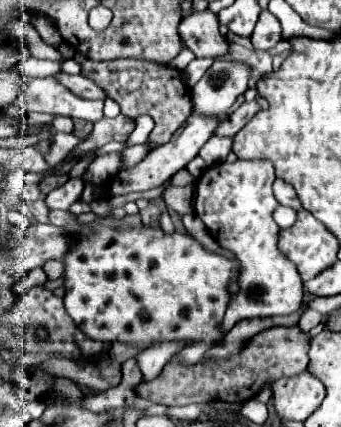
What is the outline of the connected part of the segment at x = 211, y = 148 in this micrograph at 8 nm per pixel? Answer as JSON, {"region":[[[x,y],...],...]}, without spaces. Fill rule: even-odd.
{"region":[[[211,137],[209,143],[205,143],[199,151],[199,155],[203,157],[205,165],[215,165],[215,163],[223,163],[225,157],[231,151],[231,139],[229,137]]]}

